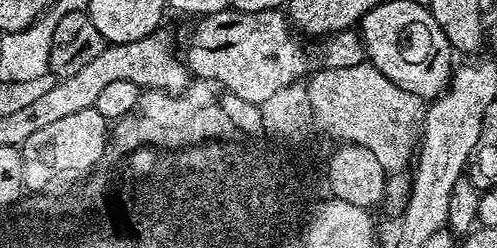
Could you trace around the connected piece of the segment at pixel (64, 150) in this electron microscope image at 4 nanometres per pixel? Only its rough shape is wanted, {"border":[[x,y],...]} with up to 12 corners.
{"border":[[93,107],[34,131],[22,179],[43,190],[102,156],[110,122]]}

